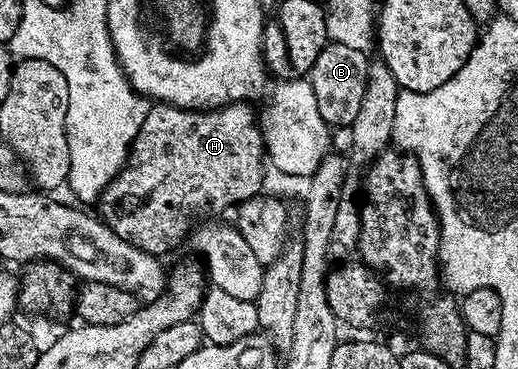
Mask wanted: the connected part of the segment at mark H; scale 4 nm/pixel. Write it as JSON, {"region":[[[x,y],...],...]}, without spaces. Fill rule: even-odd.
{"region":[[[229,102],[226,106],[218,106],[215,110],[183,110],[177,106],[169,106],[167,104],[156,104],[151,107],[146,116],[146,120],[142,120],[142,128],[138,132],[138,136],[134,136],[132,141],[132,149],[128,151],[128,161],[125,162],[124,168],[116,173],[116,178],[110,180],[110,184],[100,193],[98,199],[99,217],[108,225],[115,234],[122,236],[122,240],[126,240],[130,244],[134,244],[139,250],[144,250],[148,254],[164,256],[167,250],[172,250],[180,241],[189,237],[190,231],[193,229],[194,221],[192,217],[195,214],[208,214],[212,216],[220,216],[224,209],[235,207],[241,202],[257,197],[261,193],[260,190],[264,186],[264,166],[266,170],[266,151],[264,148],[264,133],[260,130],[257,111],[251,110],[248,102]]]}

